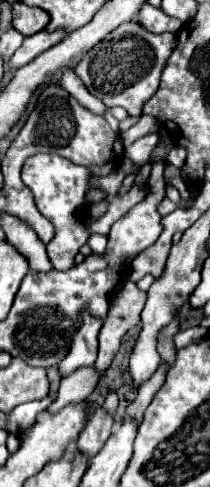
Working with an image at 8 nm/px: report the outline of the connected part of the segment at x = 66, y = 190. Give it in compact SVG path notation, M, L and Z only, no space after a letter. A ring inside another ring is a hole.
M36 154L24 162L22 180L32 190L38 210L54 224L54 230L56 230L52 242L46 244L50 262L54 264L56 270L70 270L76 264L74 258L78 250L88 242L92 234L108 236L108 230L112 228L112 224L120 220L124 214L128 214L132 206L136 206L148 196L148 184L136 184L136 182L128 188L128 192L120 192L124 178L126 178L126 172L122 168L112 170L108 176L94 176L90 174L86 166L78 166L54 154ZM88 190L102 190L106 194L104 202L108 204L106 214L102 214L94 222L86 222L86 210L90 206L86 198Z

